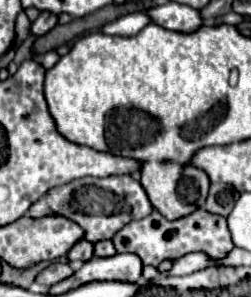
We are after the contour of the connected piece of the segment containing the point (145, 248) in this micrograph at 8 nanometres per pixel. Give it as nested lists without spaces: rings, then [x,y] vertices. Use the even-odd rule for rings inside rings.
[[[154,209],[148,217],[144,217],[140,221],[130,221],[128,225],[124,225],[112,237],[112,243],[118,253],[134,253],[142,259],[142,265],[152,265],[152,267],[158,267],[166,259],[174,261],[174,259],[184,257],[186,253],[194,253],[194,251],[206,253],[210,259],[222,259],[234,249],[226,219],[222,215],[214,215],[206,209],[196,209],[194,213],[174,219],[174,221],[166,221]]]

